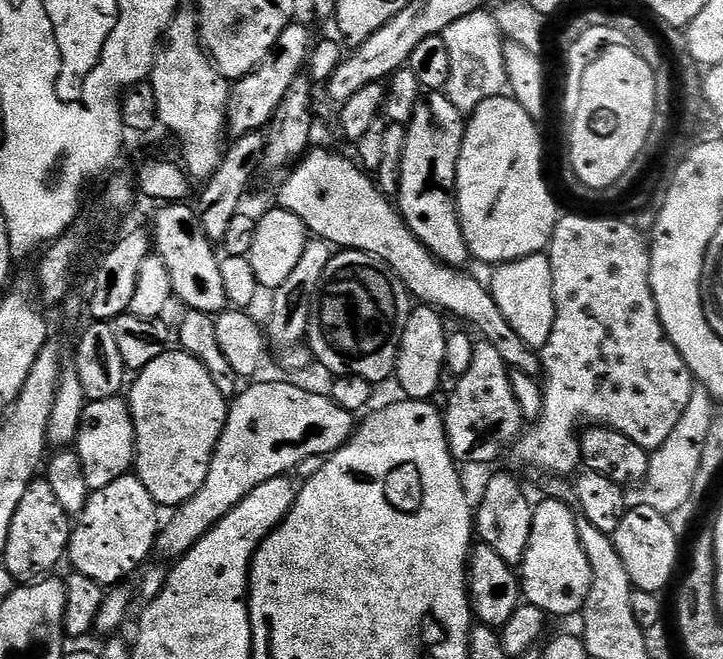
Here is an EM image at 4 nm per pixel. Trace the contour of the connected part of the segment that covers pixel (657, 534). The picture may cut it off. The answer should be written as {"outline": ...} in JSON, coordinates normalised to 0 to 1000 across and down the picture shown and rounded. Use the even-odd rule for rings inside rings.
{"outline":[[[874,768],[863,778],[855,804],[845,809],[845,815],[846,821],[852,824],[855,841],[860,847],[860,859],[866,859],[866,871],[871,871],[876,894],[888,898],[917,900],[917,892],[928,883],[929,873],[935,868],[935,848],[941,844],[941,825],[935,821],[939,819],[938,809],[929,801],[928,788],[917,783],[910,774]]]}

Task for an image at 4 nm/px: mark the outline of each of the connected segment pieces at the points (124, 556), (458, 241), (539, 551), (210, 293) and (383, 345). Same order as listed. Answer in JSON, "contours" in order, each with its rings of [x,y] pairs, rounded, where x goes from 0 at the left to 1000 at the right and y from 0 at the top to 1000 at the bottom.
{"contours":[[[[187,719],[163,725],[152,731],[152,737],[131,742],[94,818],[93,854],[100,854],[109,873],[130,877],[130,883],[145,889],[165,888],[181,868],[192,869],[201,860],[199,848],[213,838],[216,815],[224,800],[220,775],[216,757]]],[[[613,138],[582,144],[578,167],[573,167],[573,179],[562,190],[559,202],[550,299],[550,320],[578,367],[589,373],[596,388],[632,410],[640,408],[642,399],[650,395],[636,325],[631,319],[631,259],[643,193],[643,171],[635,170]]],[[[752,756],[748,760],[736,778],[733,822],[725,836],[722,904],[759,936],[791,935],[795,929],[798,933],[808,921],[819,876],[811,835],[805,835],[805,822],[799,816],[798,778],[775,759]]],[[[228,308],[217,314],[216,329],[210,334],[207,358],[213,366],[213,382],[235,410],[238,446],[250,455],[256,469],[267,473],[303,476],[317,466],[313,440],[307,436],[306,390],[299,388],[295,366],[279,349],[277,332],[271,329],[264,308]]],[[[466,381],[451,404],[451,416],[445,416],[443,423],[443,443],[429,476],[425,527],[436,551],[454,557],[463,572],[494,571],[506,574],[516,586],[526,586],[535,571],[541,572],[546,566],[548,540],[553,534],[553,514],[564,487],[566,472],[564,442],[560,440],[559,431],[538,413],[533,401],[509,382]]]]}

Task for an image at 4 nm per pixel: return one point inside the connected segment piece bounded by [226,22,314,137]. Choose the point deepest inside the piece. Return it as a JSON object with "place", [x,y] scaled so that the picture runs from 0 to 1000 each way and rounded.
{"place":[350,153]}

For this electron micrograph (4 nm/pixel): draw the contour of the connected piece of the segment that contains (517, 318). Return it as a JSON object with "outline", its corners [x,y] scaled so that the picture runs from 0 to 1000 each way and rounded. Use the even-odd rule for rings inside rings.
{"outline":[[[740,382],[721,395],[690,402],[685,408],[678,429],[678,442],[683,458],[689,458],[689,470],[694,470],[694,483],[705,489],[716,513],[728,519],[728,525],[743,531],[752,528],[761,513],[761,501],[766,501],[769,466],[766,464],[766,416],[761,410],[761,398],[752,382]]]}

